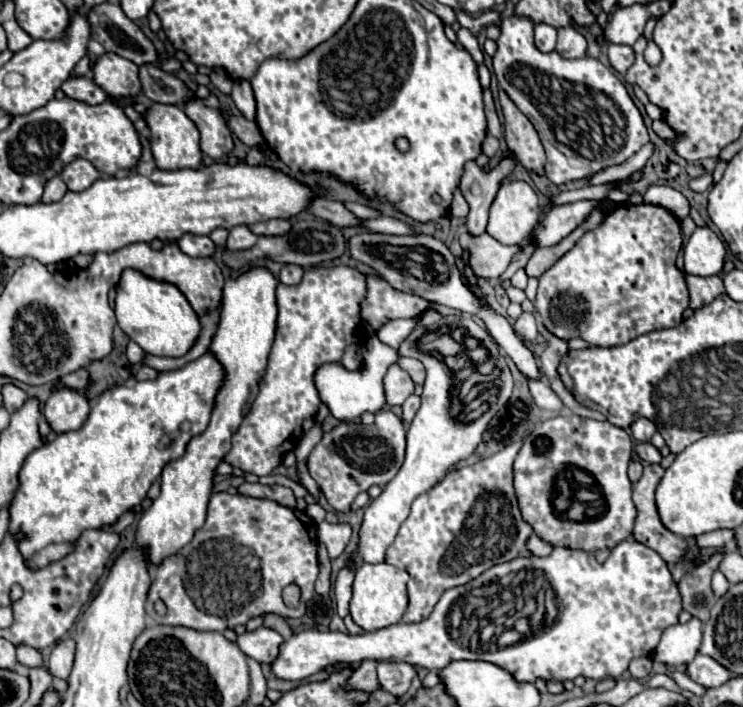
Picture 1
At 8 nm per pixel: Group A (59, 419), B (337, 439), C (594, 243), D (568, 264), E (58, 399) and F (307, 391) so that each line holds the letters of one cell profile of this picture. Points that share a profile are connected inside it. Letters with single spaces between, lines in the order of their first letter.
A E
B
C D
F

